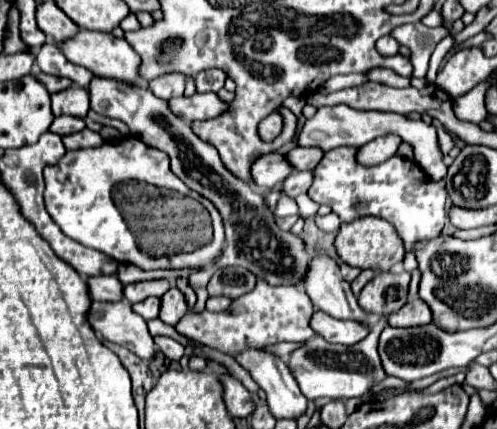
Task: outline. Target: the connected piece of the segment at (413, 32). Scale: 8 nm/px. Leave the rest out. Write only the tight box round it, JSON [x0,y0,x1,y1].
[391,22,449,78]

